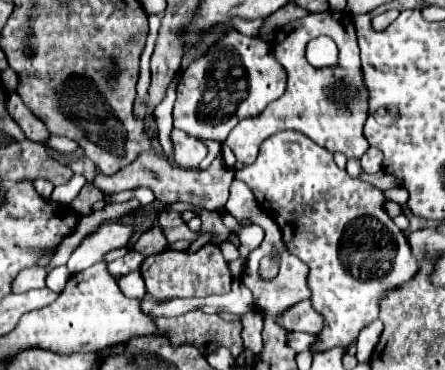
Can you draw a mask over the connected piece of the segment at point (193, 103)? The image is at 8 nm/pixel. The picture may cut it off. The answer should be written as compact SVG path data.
M228 30L228 34L202 58L194 60L180 78L174 104L174 128L194 138L224 142L240 120L260 114L272 100L278 100L284 90L286 72L276 62L272 46L258 36L248 38L236 30Z

